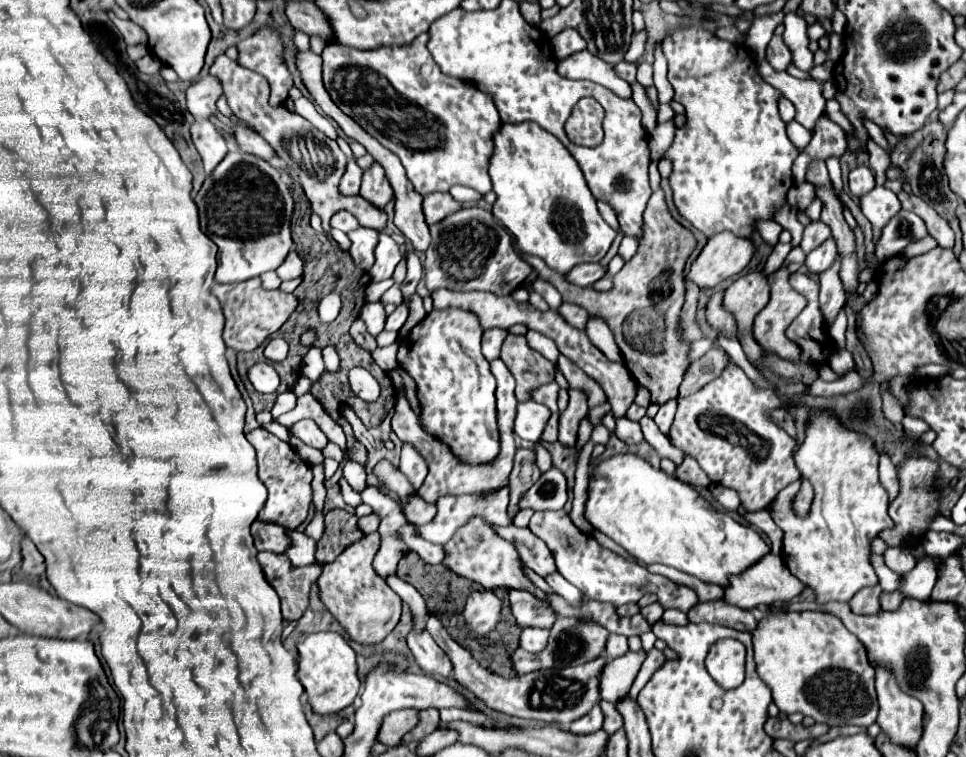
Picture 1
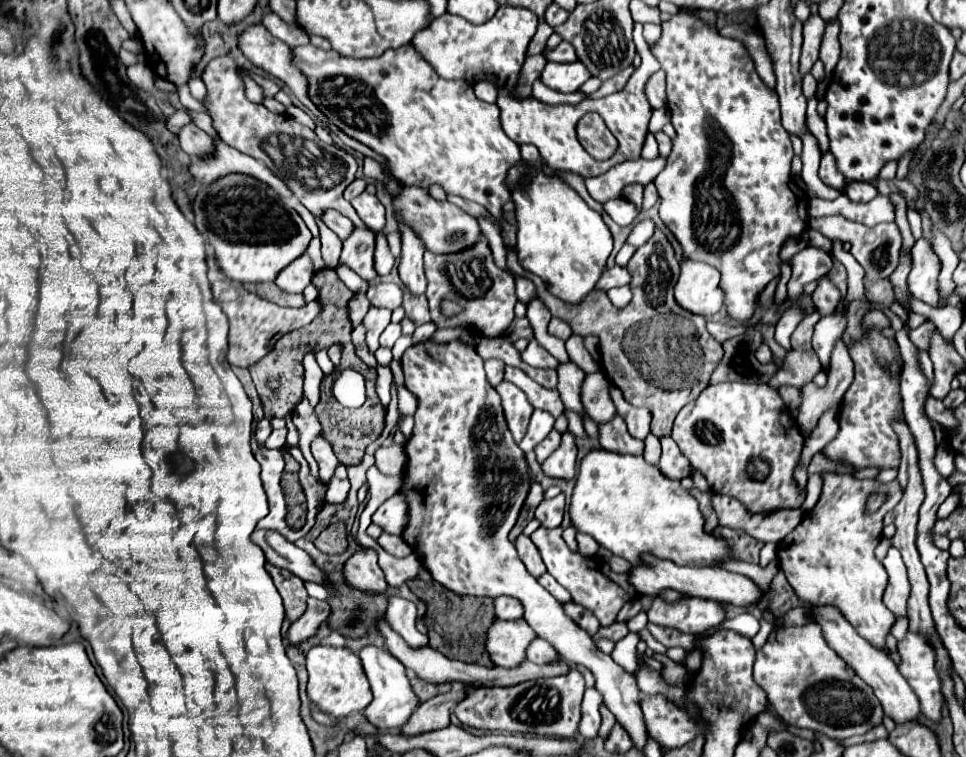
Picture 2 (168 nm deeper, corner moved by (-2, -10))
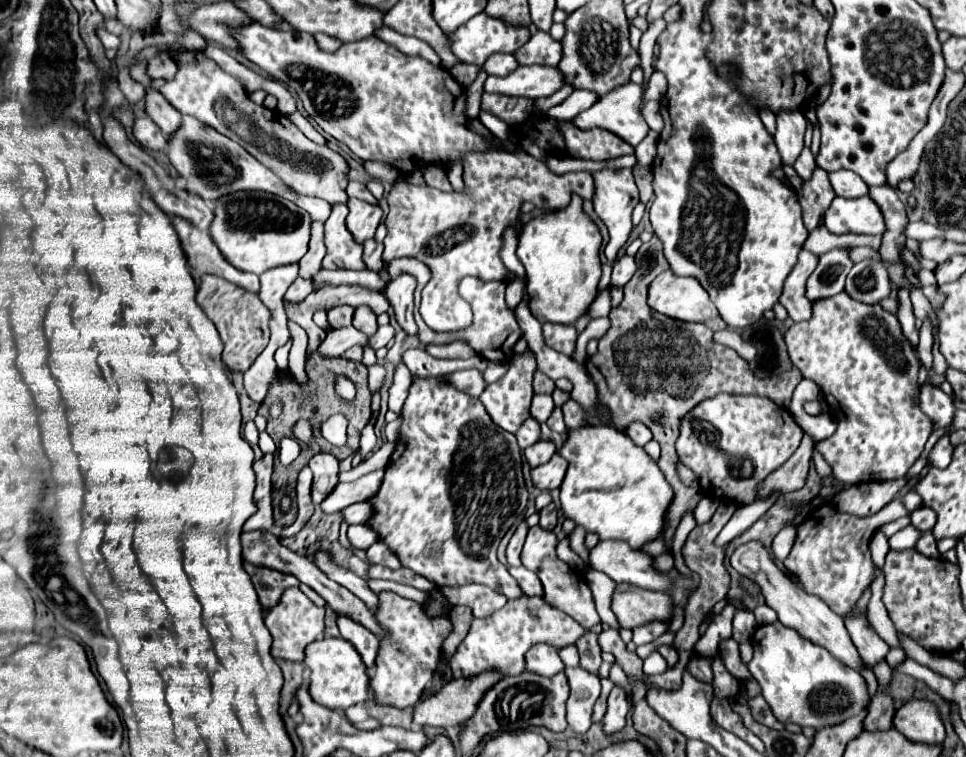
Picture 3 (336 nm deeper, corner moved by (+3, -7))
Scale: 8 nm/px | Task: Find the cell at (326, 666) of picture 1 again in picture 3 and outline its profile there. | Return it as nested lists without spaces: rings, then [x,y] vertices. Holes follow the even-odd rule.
[[[325,637],[321,641],[315,641],[305,649],[305,665],[309,667],[309,695],[315,703],[333,709],[333,711],[345,711],[351,705],[367,701],[367,685],[369,675],[365,669],[365,663],[361,661],[359,653],[349,645],[345,639],[337,637]]]

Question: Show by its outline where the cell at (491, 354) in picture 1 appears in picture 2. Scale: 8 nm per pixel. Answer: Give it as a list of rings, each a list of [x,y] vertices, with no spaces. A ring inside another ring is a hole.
[[[488,360],[488,362],[484,362],[484,368],[486,368],[486,378],[490,380],[490,386],[498,386],[504,376],[502,360]]]

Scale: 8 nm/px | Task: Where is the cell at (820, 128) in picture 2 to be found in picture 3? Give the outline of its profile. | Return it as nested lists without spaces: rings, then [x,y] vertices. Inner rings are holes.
[[[805,147],[793,167],[795,167],[795,171],[799,173],[799,177],[801,177],[803,181],[807,181],[807,179],[809,179],[809,173],[813,173],[815,165],[817,165],[817,163],[815,163],[815,155],[813,155],[811,147]]]

